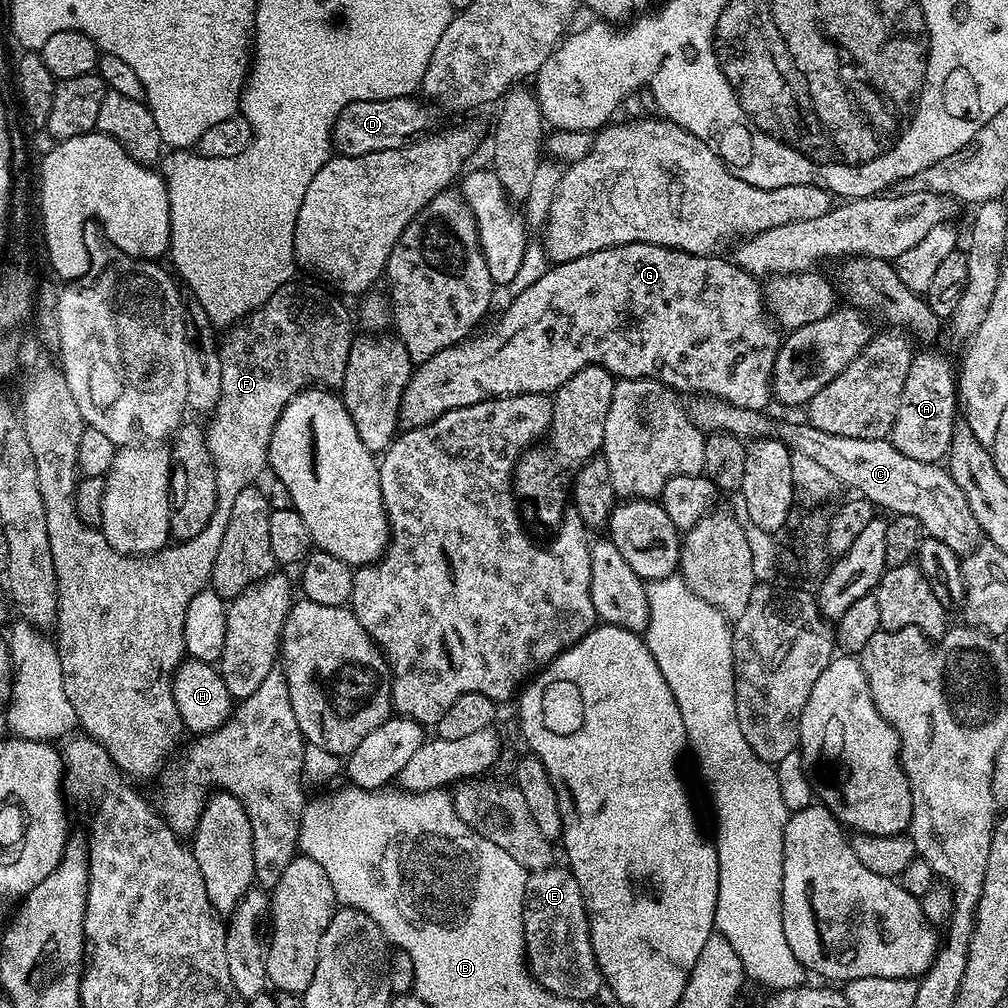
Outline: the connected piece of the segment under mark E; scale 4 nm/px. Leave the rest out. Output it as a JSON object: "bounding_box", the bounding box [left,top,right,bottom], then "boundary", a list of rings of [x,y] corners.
{"bounding_box":[524,867,605,1002],"boundary":[[[567,867],[528,872],[524,895],[524,955],[532,977],[556,996],[587,1002],[605,987],[604,975],[596,965],[594,946],[590,942],[582,890]]]}

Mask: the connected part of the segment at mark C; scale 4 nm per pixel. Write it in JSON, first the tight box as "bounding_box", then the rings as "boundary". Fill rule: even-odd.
{"bounding_box":[690,394,981,554],"boundary":[[[700,394],[695,400],[696,405],[691,405],[690,415],[701,432],[729,432],[745,442],[760,440],[764,436],[780,440],[792,453],[797,452],[826,466],[826,470],[830,470],[843,487],[845,484],[848,488],[857,488],[860,491],[857,493],[877,509],[889,508],[889,513],[918,518],[931,539],[946,542],[946,546],[957,554],[973,552],[981,543],[978,520],[947,467],[908,458],[888,438],[842,438],[840,434],[826,434],[826,430],[818,430],[807,422],[795,424],[792,420],[775,420],[768,416],[767,411],[746,410],[728,400],[719,400],[717,396]]]}

